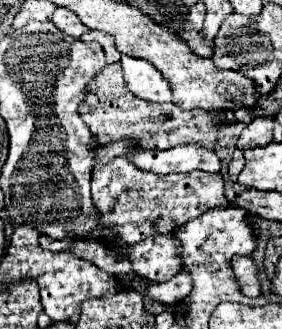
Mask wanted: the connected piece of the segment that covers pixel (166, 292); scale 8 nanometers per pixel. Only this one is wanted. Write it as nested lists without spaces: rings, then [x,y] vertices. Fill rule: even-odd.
[[[183,268],[183,270],[179,270],[177,276],[173,276],[173,280],[167,280],[165,284],[151,284],[147,290],[147,296],[153,302],[175,304],[175,302],[181,302],[183,298],[189,296],[191,286],[193,286],[193,280]]]

